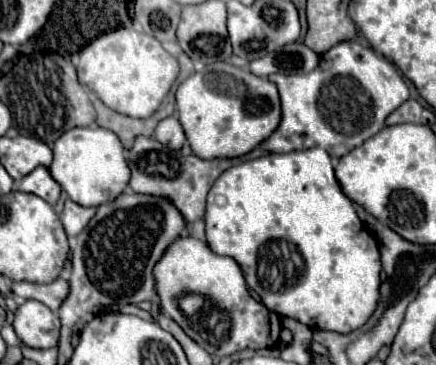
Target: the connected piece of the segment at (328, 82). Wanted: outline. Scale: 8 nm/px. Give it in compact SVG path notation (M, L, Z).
M357 40L341 42L321 54L319 66L309 74L269 74L269 80L275 82L279 90L281 122L277 130L261 142L261 148L267 152L293 152L321 146L333 158L341 158L353 148L361 146L369 136L377 134L385 126L387 116L409 100L409 88L399 70L387 58L383 58L371 48L361 46Z

